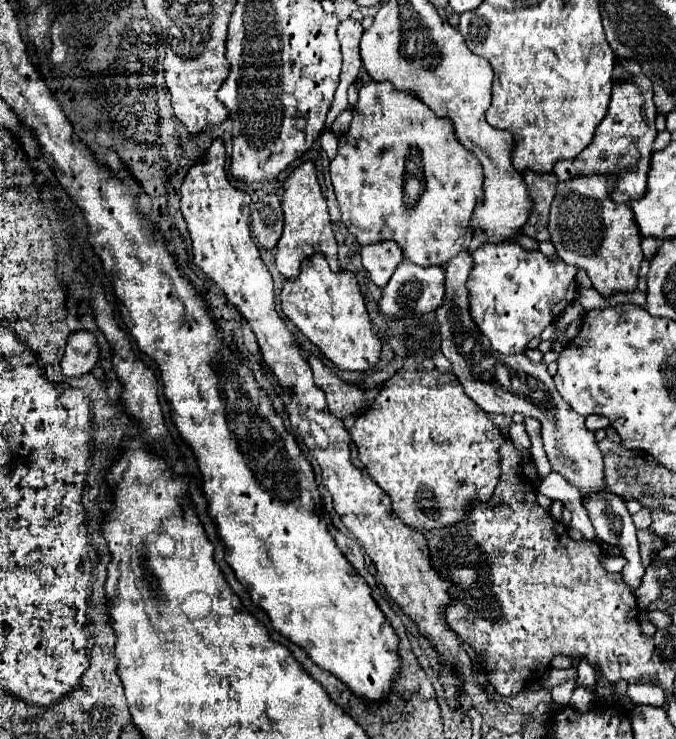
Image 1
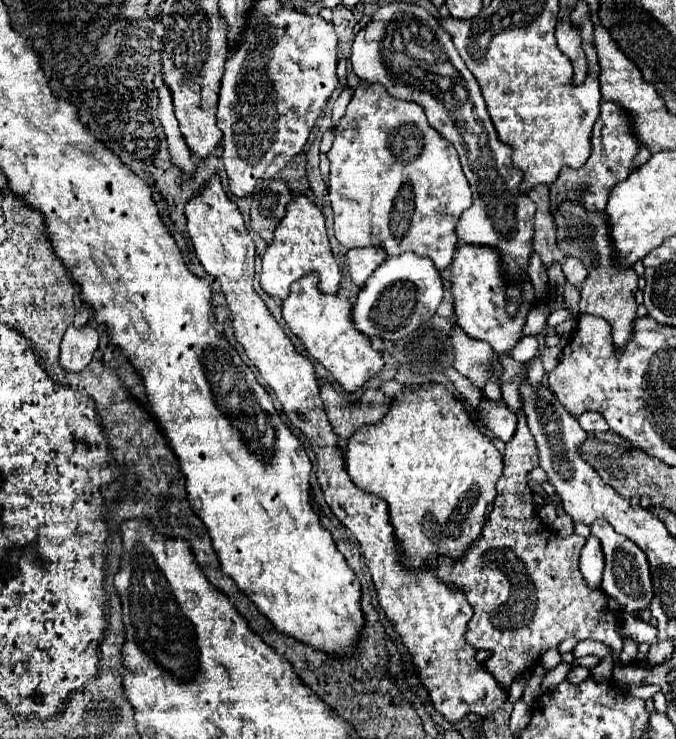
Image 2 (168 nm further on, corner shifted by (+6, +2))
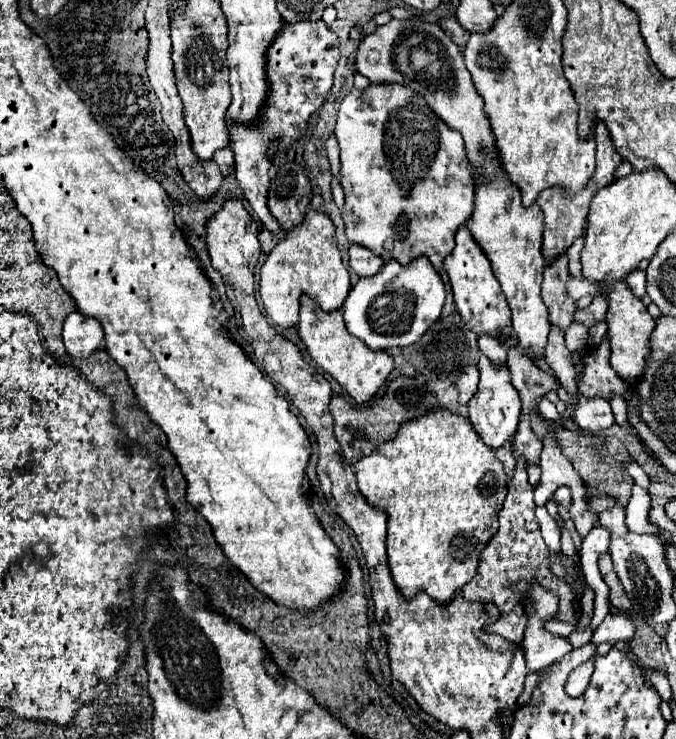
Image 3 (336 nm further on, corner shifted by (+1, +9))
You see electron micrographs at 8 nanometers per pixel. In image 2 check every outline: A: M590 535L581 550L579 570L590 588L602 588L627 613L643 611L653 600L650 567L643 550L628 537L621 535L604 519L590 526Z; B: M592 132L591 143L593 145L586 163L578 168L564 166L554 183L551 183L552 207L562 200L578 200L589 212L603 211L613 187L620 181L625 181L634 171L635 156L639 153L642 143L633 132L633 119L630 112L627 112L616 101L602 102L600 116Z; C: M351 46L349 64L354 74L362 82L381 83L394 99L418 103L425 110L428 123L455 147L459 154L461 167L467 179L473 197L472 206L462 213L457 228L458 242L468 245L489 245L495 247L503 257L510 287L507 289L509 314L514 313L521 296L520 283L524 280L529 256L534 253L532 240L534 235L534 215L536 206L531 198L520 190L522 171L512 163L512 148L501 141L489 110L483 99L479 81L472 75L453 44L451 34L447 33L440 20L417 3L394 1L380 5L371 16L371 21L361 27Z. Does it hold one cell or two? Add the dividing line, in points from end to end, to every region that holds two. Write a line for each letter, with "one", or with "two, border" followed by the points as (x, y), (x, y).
A: two, border (590, 535), (599, 541), (603, 553), (600, 587)
B: one
C: one

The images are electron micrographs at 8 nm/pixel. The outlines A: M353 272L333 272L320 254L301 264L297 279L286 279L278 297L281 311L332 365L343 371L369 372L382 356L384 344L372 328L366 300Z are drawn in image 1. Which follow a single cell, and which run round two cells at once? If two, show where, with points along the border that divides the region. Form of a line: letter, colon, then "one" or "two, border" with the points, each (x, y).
A: one

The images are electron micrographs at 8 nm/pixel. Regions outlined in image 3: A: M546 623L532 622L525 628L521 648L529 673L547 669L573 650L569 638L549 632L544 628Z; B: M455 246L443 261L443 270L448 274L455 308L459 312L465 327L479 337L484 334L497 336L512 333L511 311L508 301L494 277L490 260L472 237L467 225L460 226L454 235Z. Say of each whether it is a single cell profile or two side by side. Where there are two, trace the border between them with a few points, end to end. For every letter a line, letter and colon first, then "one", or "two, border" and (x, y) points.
A: one
B: one

